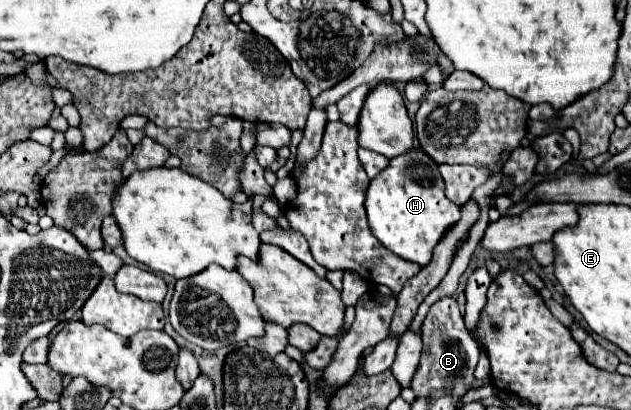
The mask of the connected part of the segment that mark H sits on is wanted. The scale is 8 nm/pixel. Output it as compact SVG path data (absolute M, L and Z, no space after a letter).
M411 148L407 154L391 158L389 166L369 182L365 208L375 238L397 256L421 266L431 260L433 246L445 230L461 218L459 206L445 196L439 164L421 148Z

